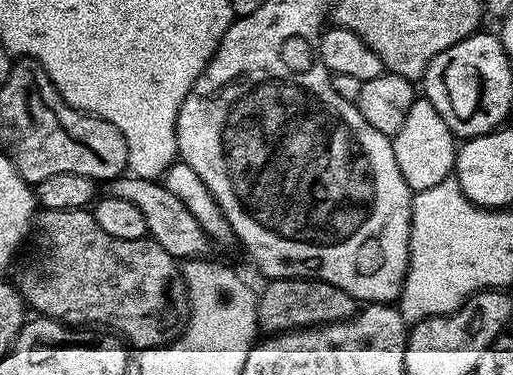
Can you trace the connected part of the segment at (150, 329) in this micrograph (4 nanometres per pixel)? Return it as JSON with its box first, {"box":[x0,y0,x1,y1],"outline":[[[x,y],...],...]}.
{"box":[16,209,190,351],"outline":[[[90,209],[39,210],[36,215],[36,235],[37,231],[38,243],[42,246],[38,255],[42,259],[50,259],[50,263],[43,265],[42,275],[38,271],[26,271],[16,280],[16,286],[31,312],[67,325],[99,323],[102,327],[111,327],[115,336],[121,337],[138,351],[165,347],[181,335],[190,317],[186,282],[180,274],[179,260],[169,255],[154,238],[120,241],[120,237],[112,237],[104,233],[100,225],[96,225],[96,217]]]}

